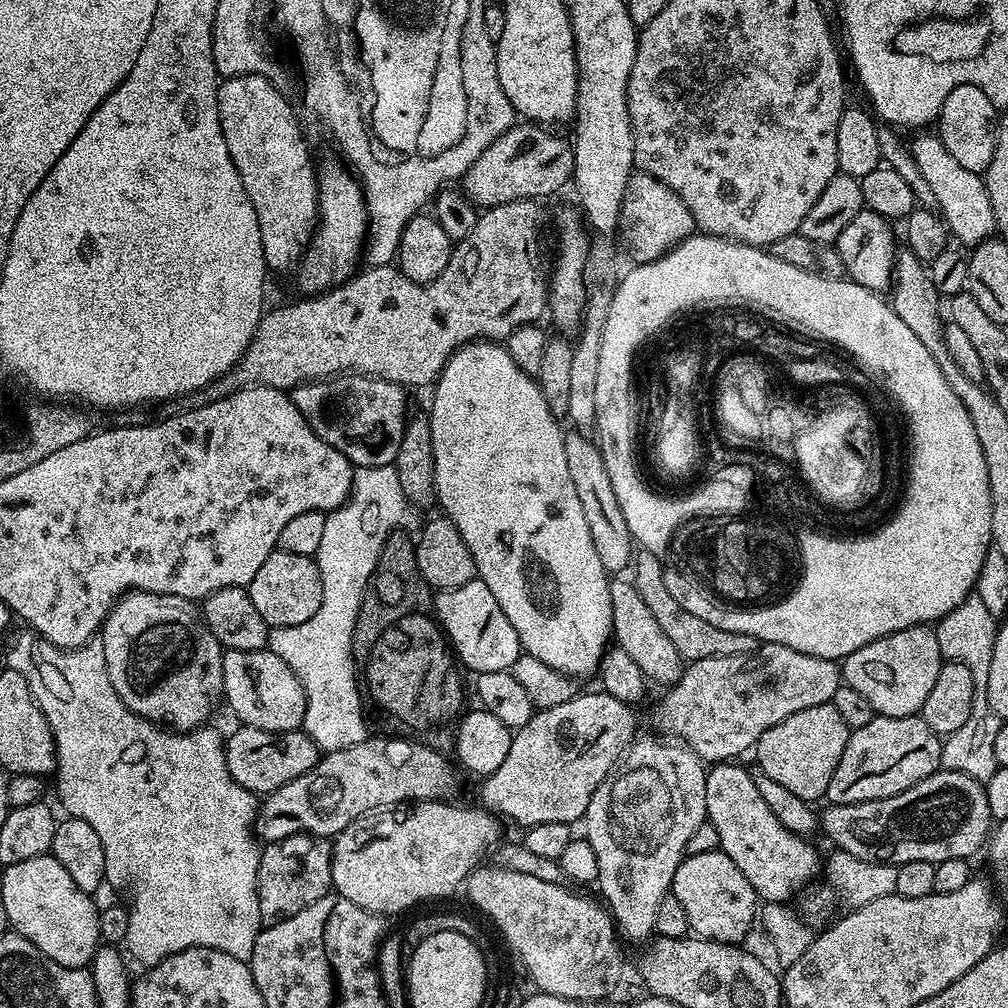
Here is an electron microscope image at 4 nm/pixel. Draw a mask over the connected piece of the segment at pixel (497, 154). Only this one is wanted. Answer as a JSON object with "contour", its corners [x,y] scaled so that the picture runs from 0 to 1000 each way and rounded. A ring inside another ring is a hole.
{"contour":[[[531,121],[509,122],[464,166],[458,176],[458,188],[477,207],[550,193],[566,180],[569,165],[568,144],[552,131]]]}

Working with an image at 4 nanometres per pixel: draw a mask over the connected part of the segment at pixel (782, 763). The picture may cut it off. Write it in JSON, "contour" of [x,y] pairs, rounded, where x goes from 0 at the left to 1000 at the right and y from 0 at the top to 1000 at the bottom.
{"contour":[[[825,697],[804,700],[804,704],[792,704],[792,708],[784,708],[784,712],[772,716],[772,720],[764,720],[750,737],[748,751],[754,757],[753,765],[768,772],[772,780],[780,780],[780,784],[792,792],[810,796],[820,787],[823,772],[827,772],[827,764],[831,764],[842,725]]]}

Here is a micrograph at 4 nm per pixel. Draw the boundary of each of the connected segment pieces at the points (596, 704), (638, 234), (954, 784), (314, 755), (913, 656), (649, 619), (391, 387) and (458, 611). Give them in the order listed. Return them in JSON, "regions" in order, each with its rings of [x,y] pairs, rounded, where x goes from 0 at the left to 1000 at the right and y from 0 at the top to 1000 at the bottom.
{"regions":[[[[597,685],[590,686],[576,686],[557,699],[529,705],[526,716],[509,725],[506,745],[502,747],[498,760],[475,775],[475,797],[483,805],[501,814],[517,817],[520,823],[531,821],[533,817],[567,819],[570,813],[571,816],[578,814],[589,784],[593,784],[595,777],[616,757],[624,738],[633,730],[628,699],[613,696],[613,692]]],[[[629,171],[618,190],[617,204],[614,208],[612,231],[618,251],[627,258],[628,263],[644,262],[671,246],[681,235],[691,227],[684,206],[655,178],[639,171]]],[[[931,764],[927,768],[923,768],[919,772],[915,772],[915,776],[907,776],[907,780],[903,780],[903,784],[895,784],[895,788],[887,788],[883,792],[875,792],[874,794],[864,794],[863,796],[851,796],[850,798],[821,798],[818,801],[818,806],[815,805],[813,807],[812,810],[812,817],[813,820],[815,822],[817,821],[817,825],[819,828],[822,829],[823,832],[829,836],[828,840],[832,842],[834,845],[842,845],[843,847],[847,847],[847,851],[851,851],[852,853],[858,853],[859,855],[863,855],[864,857],[883,857],[886,859],[892,859],[898,857],[899,855],[923,855],[924,857],[934,857],[935,855],[938,855],[942,851],[954,851],[955,853],[960,853],[964,851],[964,848],[967,847],[968,844],[975,842],[977,840],[978,834],[981,832],[982,829],[982,822],[985,820],[986,814],[984,813],[984,809],[982,808],[982,800],[978,800],[978,784],[976,783],[975,777],[971,774],[967,774],[966,772],[962,772],[958,768],[954,768],[953,766],[941,766],[939,764]]],[[[245,720],[235,721],[235,726],[225,731],[222,739],[224,760],[228,764],[230,774],[236,776],[244,784],[255,788],[265,788],[284,780],[284,776],[292,776],[292,772],[300,772],[300,768],[307,766],[318,752],[317,742],[301,724],[293,726],[265,726]]],[[[908,619],[899,625],[879,629],[837,652],[835,675],[857,689],[872,709],[907,710],[923,689],[934,658],[928,622]]],[[[607,573],[603,577],[610,642],[621,645],[621,649],[625,649],[625,654],[637,664],[640,675],[648,680],[666,681],[671,679],[675,676],[675,670],[679,668],[681,656],[673,649],[669,637],[665,637],[665,633],[661,633],[657,621],[653,621],[649,609],[645,609],[641,597],[637,597],[637,589],[633,589],[630,578],[626,574],[615,574],[619,573]]],[[[337,371],[332,375],[312,377],[289,386],[292,403],[306,417],[319,438],[331,442],[353,464],[392,461],[395,442],[399,442],[401,423],[405,420],[406,390],[386,377],[360,371]]],[[[473,573],[462,577],[462,581],[439,584],[432,592],[431,598],[433,614],[437,616],[441,632],[446,636],[455,658],[461,664],[464,662],[468,669],[507,665],[518,648],[516,634],[514,629],[510,629],[510,621],[506,621],[506,613],[498,609],[494,593],[486,589],[486,581]]]]}

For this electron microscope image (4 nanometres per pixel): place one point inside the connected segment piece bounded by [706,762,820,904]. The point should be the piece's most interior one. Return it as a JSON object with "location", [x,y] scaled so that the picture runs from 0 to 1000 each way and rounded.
{"location":[771,855]}

